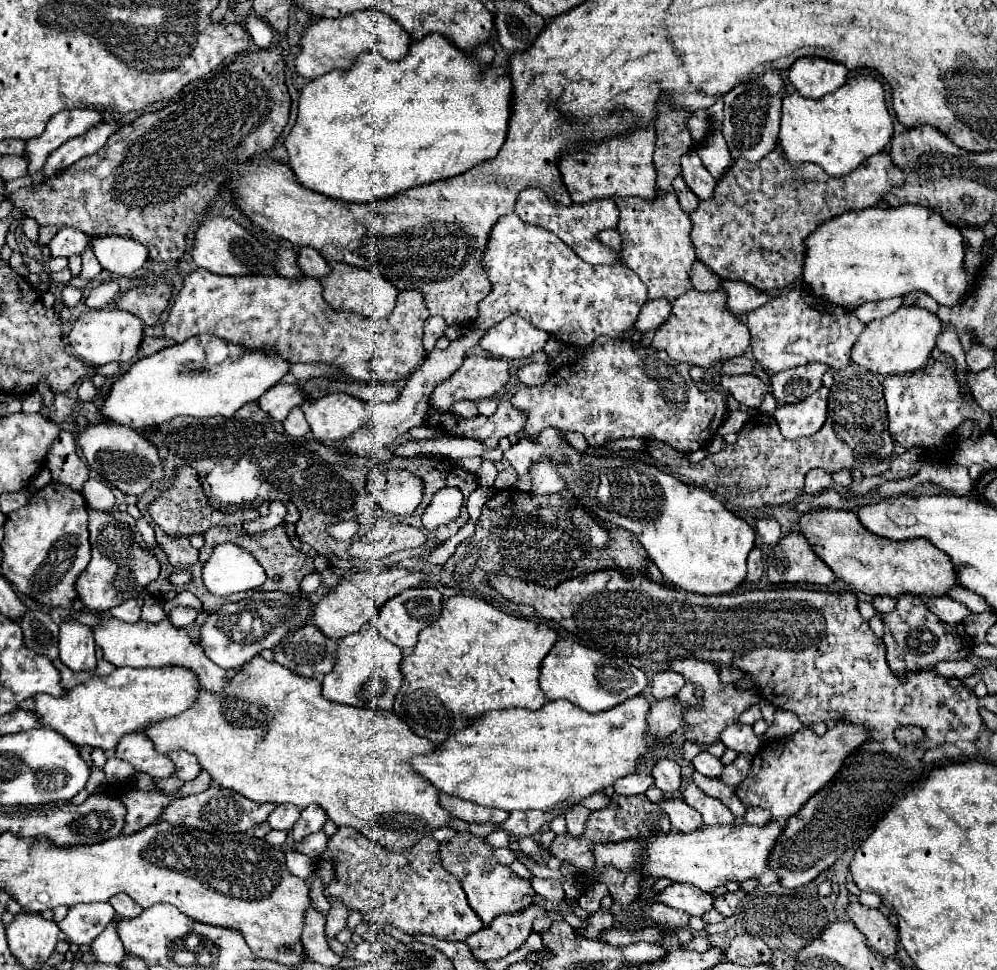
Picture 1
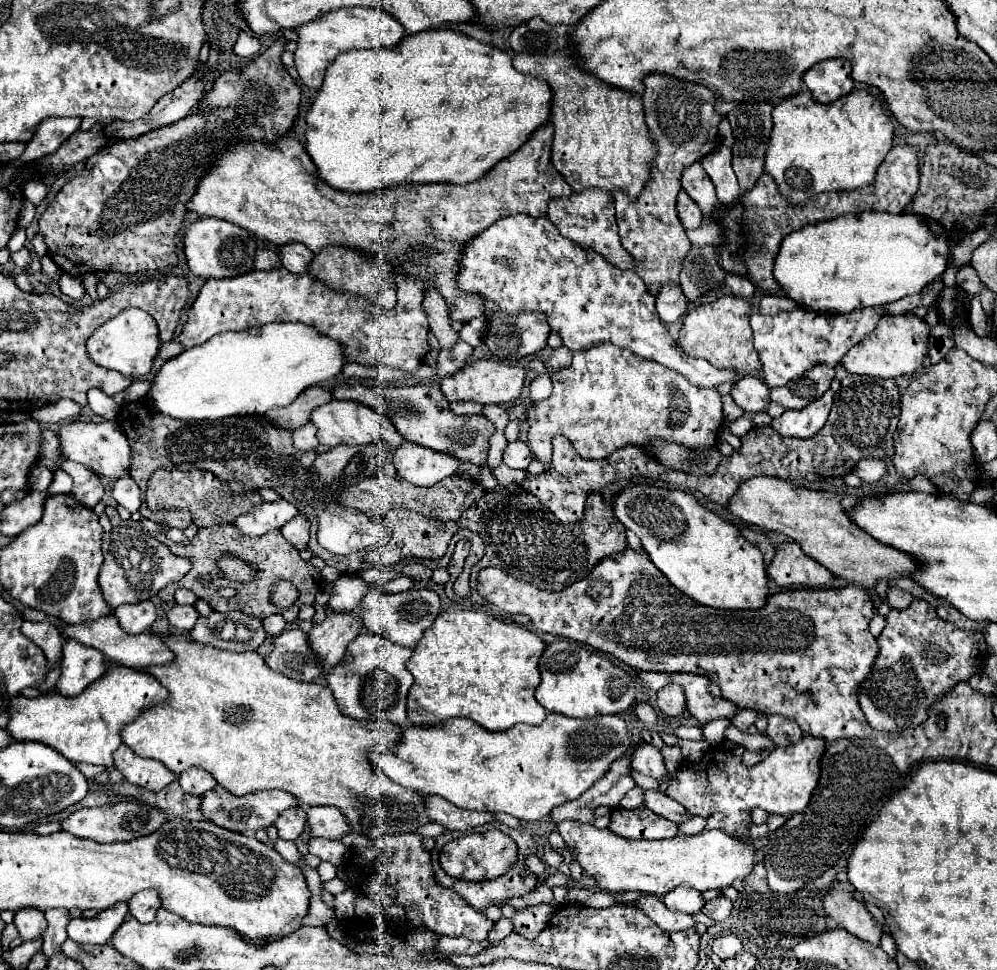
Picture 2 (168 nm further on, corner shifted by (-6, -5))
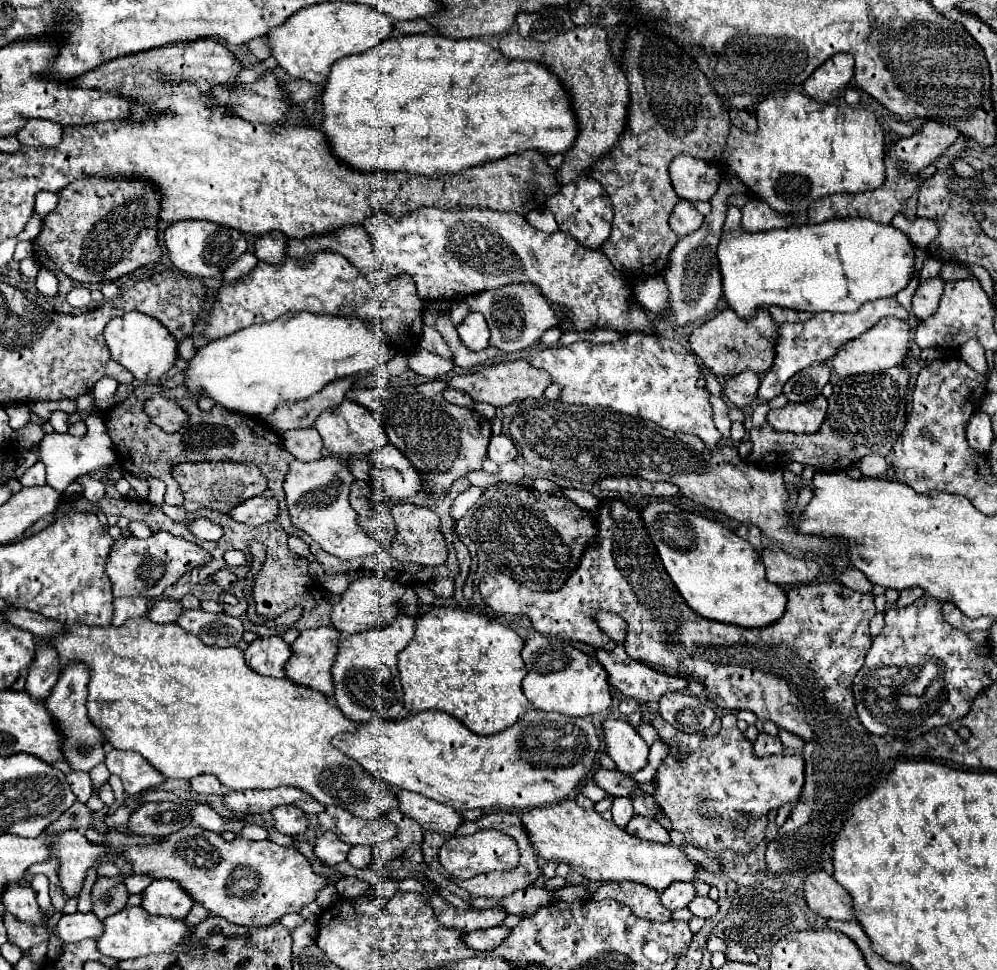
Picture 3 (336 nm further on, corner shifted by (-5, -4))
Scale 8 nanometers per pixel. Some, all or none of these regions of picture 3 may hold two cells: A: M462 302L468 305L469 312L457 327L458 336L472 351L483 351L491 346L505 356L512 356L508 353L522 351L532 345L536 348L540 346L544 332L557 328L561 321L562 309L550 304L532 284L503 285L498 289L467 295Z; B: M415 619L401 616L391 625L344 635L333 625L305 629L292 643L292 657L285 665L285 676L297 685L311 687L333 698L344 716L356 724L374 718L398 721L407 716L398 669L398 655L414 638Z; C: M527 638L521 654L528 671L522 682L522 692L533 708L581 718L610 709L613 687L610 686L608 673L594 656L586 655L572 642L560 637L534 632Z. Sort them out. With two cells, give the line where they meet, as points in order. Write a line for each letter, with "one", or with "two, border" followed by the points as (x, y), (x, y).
A: two, border (469, 312), (478, 312), (485, 320), (489, 330), (489, 345)
B: two, border (344, 635), (339, 640), (331, 667), (331, 679), (334, 688), (333, 697)
C: one

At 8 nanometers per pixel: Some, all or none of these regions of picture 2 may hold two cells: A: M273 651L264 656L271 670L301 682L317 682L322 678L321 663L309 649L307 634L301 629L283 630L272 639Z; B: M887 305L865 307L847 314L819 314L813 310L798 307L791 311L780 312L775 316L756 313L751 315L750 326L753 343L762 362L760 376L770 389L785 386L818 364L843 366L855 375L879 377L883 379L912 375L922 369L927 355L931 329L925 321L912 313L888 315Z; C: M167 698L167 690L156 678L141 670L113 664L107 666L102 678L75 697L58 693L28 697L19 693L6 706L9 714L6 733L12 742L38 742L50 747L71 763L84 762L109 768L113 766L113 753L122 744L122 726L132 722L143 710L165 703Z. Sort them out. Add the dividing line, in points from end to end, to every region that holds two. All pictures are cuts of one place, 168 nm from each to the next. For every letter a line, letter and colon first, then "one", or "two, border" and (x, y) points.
A: one
B: two, border (886, 313), (870, 331), (842, 356), (840, 363)
C: one

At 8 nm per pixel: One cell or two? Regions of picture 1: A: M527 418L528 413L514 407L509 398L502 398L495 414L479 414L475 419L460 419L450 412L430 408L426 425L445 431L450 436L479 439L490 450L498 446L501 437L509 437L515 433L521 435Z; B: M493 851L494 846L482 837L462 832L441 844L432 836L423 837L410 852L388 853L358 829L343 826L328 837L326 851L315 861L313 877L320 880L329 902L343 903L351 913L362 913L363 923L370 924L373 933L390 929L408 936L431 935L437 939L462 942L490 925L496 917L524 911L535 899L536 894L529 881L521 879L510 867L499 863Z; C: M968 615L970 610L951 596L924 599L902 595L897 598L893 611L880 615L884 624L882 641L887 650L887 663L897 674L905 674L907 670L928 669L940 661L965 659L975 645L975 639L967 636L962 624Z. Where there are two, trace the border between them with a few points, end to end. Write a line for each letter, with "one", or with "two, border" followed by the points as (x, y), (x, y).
A: one
B: two, border (440, 844), (438, 854), (442, 866), (460, 881), (468, 905), (483, 926)
C: two, border (925, 599), (925, 605), (941, 620), (951, 624), (961, 624)

